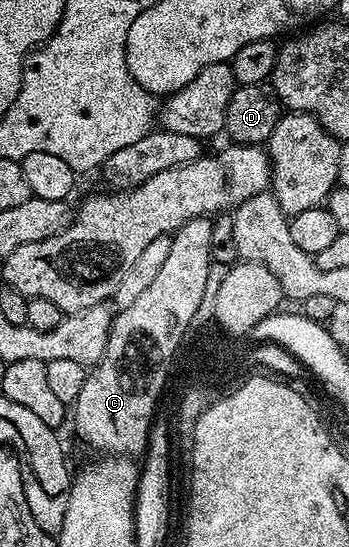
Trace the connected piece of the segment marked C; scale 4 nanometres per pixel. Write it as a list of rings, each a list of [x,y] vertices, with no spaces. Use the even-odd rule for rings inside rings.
[[[212,217],[192,218],[187,220],[187,224],[183,224],[171,237],[171,252],[167,255],[167,261],[159,267],[159,272],[155,276],[155,280],[151,280],[151,285],[139,295],[139,300],[135,300],[135,304],[124,307],[114,317],[113,327],[109,330],[109,340],[107,348],[103,352],[103,356],[85,375],[85,383],[83,389],[79,391],[77,401],[71,407],[71,426],[73,422],[73,430],[90,446],[93,450],[98,450],[101,456],[137,456],[144,455],[149,438],[149,427],[157,410],[153,404],[154,395],[157,394],[158,387],[161,386],[162,378],[165,375],[165,367],[168,365],[169,355],[173,352],[173,346],[176,346],[178,334],[181,334],[182,326],[188,322],[190,316],[195,316],[202,309],[201,301],[205,298],[205,289],[209,286],[209,265],[213,262],[213,222]]]

